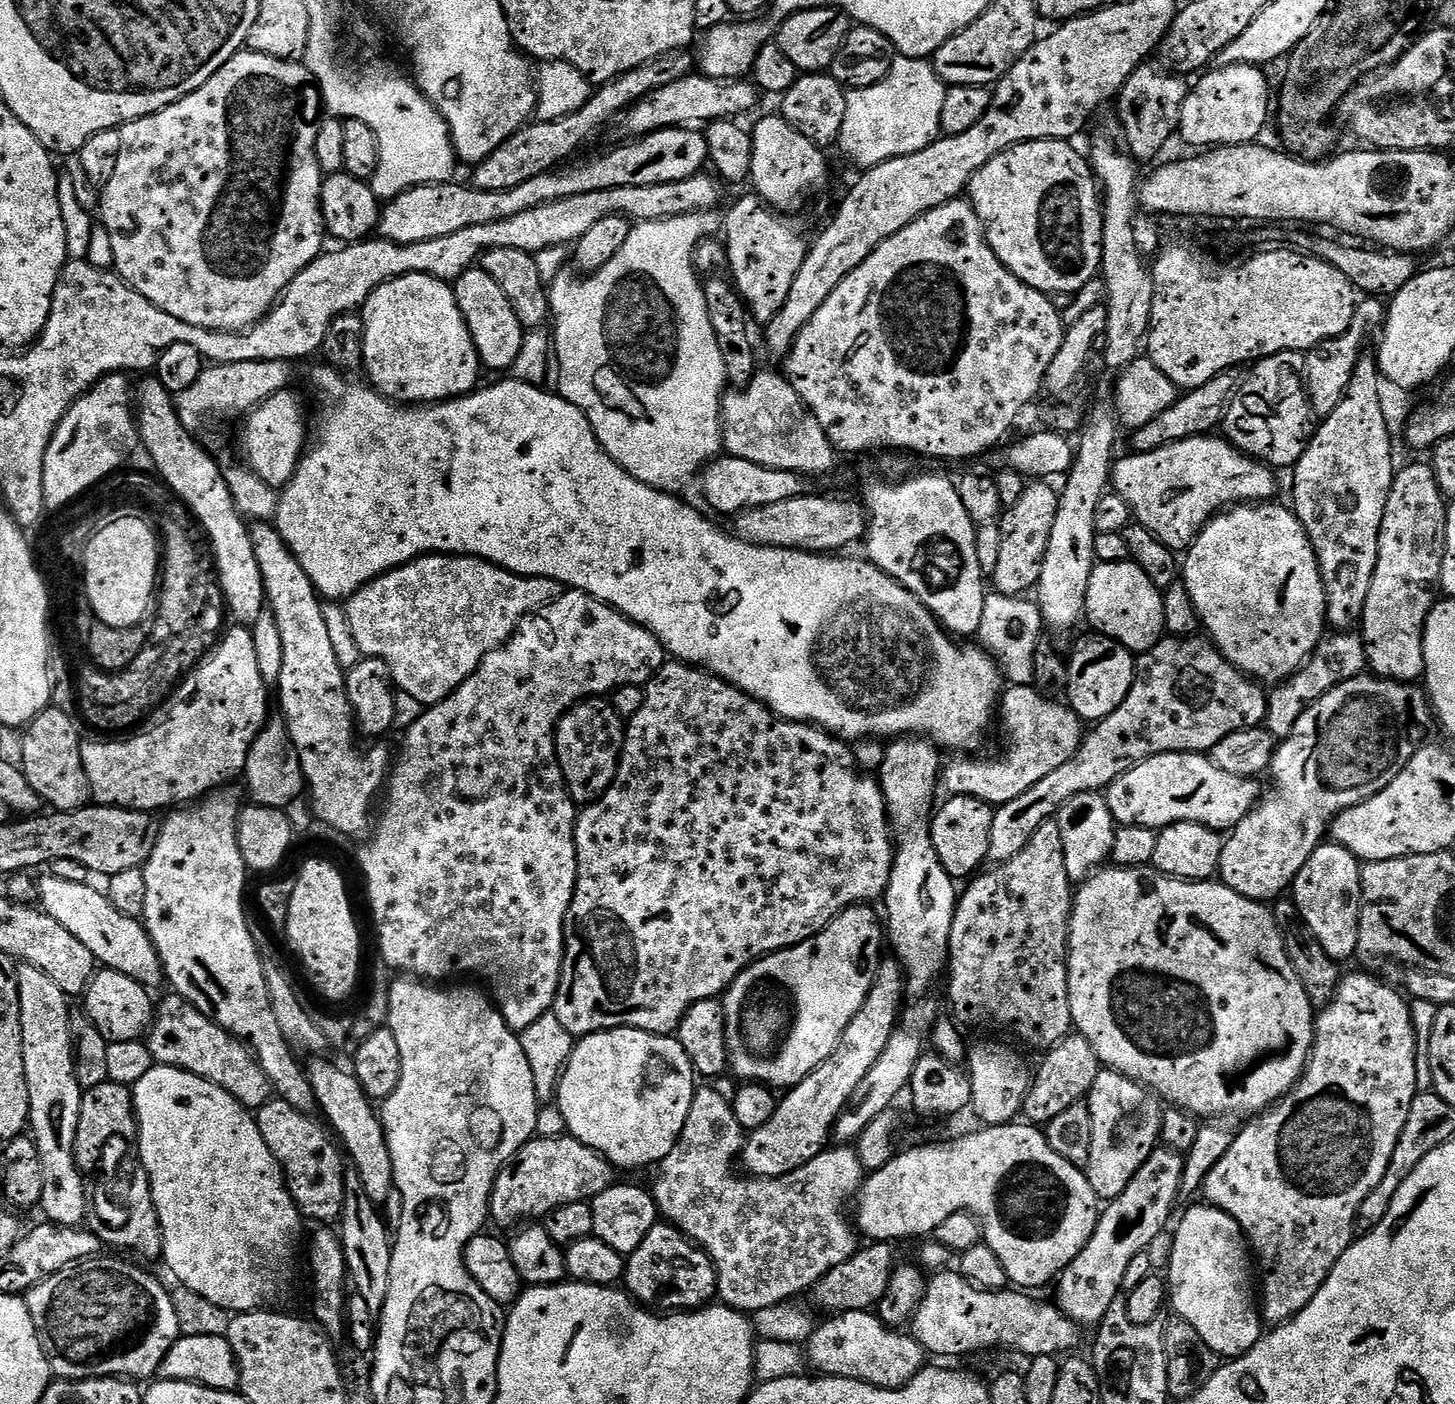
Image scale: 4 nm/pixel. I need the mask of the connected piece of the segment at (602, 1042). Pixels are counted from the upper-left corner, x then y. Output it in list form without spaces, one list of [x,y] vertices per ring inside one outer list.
[[[612,1028],[575,1041],[554,1100],[565,1118],[567,1135],[599,1152],[617,1170],[648,1168],[659,1165],[674,1150],[697,1087],[696,1070],[675,1035],[655,1036],[637,1028]]]

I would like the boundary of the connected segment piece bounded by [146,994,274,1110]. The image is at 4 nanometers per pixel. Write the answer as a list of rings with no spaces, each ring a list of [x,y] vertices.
[[[168,994],[164,1001],[159,1001],[154,1012],[151,1028],[146,1033],[146,1045],[149,1057],[157,1065],[165,1068],[180,1068],[184,1072],[194,1074],[233,1096],[237,1102],[249,1110],[261,1108],[267,1100],[273,1099],[272,1083],[262,1070],[256,1057],[249,1052],[247,1046],[236,1036],[231,1036],[222,1026],[218,1026],[206,1014],[202,1014],[186,998],[175,994]]]

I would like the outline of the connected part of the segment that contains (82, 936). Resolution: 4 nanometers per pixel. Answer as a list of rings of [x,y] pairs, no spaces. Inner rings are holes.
[[[44,874],[38,880],[38,904],[54,922],[66,926],[90,954],[94,954],[97,965],[113,968],[130,978],[137,980],[149,990],[156,990],[161,983],[165,983],[164,964],[152,940],[148,936],[148,929],[143,923],[134,918],[126,918],[126,914],[118,914],[109,902],[107,895],[91,883],[65,882],[62,878],[54,878],[51,874]]]

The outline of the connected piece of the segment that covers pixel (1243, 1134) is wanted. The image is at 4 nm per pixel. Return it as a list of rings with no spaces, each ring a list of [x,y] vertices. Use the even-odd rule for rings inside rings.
[[[1352,972],[1343,977],[1336,985],[1336,992],[1331,1000],[1319,1009],[1316,1016],[1316,1033],[1312,1042],[1312,1052],[1308,1055],[1308,1066],[1300,1076],[1296,1085],[1277,1100],[1275,1104],[1264,1109],[1258,1116],[1253,1116],[1241,1132],[1237,1131],[1232,1138],[1230,1150],[1226,1150],[1218,1166],[1206,1174],[1206,1182],[1202,1189],[1202,1196],[1214,1208],[1221,1208],[1234,1222],[1238,1222],[1240,1229],[1250,1245],[1251,1255],[1258,1265],[1258,1284],[1264,1287],[1262,1296],[1262,1316],[1269,1325],[1279,1326],[1311,1302],[1314,1294],[1318,1294],[1320,1287],[1326,1282],[1330,1270],[1342,1258],[1342,1254],[1354,1239],[1354,1229],[1360,1214],[1362,1202],[1382,1182],[1386,1170],[1390,1166],[1390,1158],[1394,1154],[1394,1146],[1398,1146],[1398,1138],[1402,1134],[1402,1126],[1406,1126],[1406,1118],[1410,1118],[1410,1106],[1416,1097],[1416,1083],[1418,1082],[1418,1066],[1416,1065],[1416,1035],[1412,1025],[1412,1009],[1409,1001],[1397,989],[1389,986],[1383,979],[1375,980],[1364,972]]]

